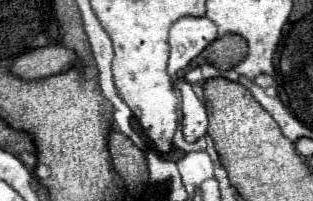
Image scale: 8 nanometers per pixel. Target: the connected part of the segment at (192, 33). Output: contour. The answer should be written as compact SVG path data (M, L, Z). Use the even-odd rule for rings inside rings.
M195 16L179 18L171 26L171 34L169 34L169 48L171 48L169 72L171 72L171 76L175 78L177 72L181 70L179 66L173 66L173 62L179 64L179 58L173 52L185 52L185 48L199 48L197 54L201 54L203 42L207 46L215 38L217 38L217 26L209 18L205 18L205 16L201 16L201 18L195 18ZM173 32L179 32L179 34L173 34Z

